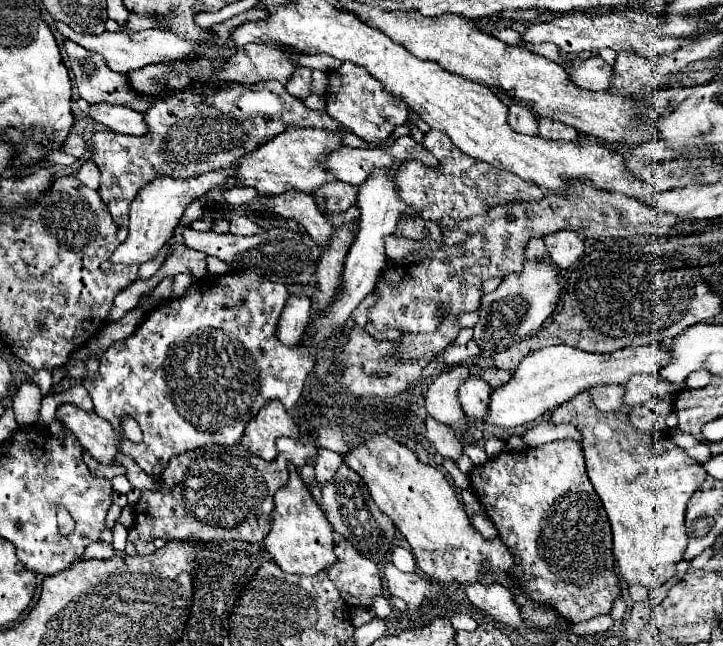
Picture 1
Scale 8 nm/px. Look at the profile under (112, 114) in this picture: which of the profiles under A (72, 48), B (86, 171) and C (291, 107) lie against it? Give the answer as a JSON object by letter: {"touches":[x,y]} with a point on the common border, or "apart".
{"A":{"touches":[118,104]},"B":"apart","C":{"touches":[129,134]}}

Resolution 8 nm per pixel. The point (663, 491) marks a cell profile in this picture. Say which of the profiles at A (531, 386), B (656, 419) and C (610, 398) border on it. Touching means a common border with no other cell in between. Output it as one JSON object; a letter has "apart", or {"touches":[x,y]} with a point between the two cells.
{"A":{"touches":[567,400]},"B":{"touches":[639,428]},"C":{"touches":[599,408]}}

